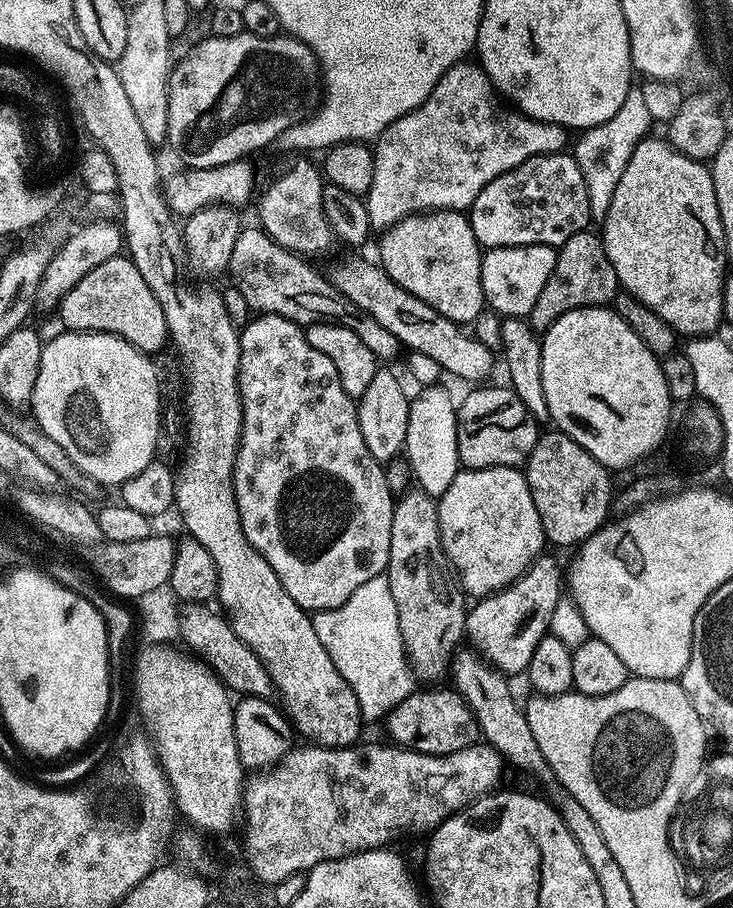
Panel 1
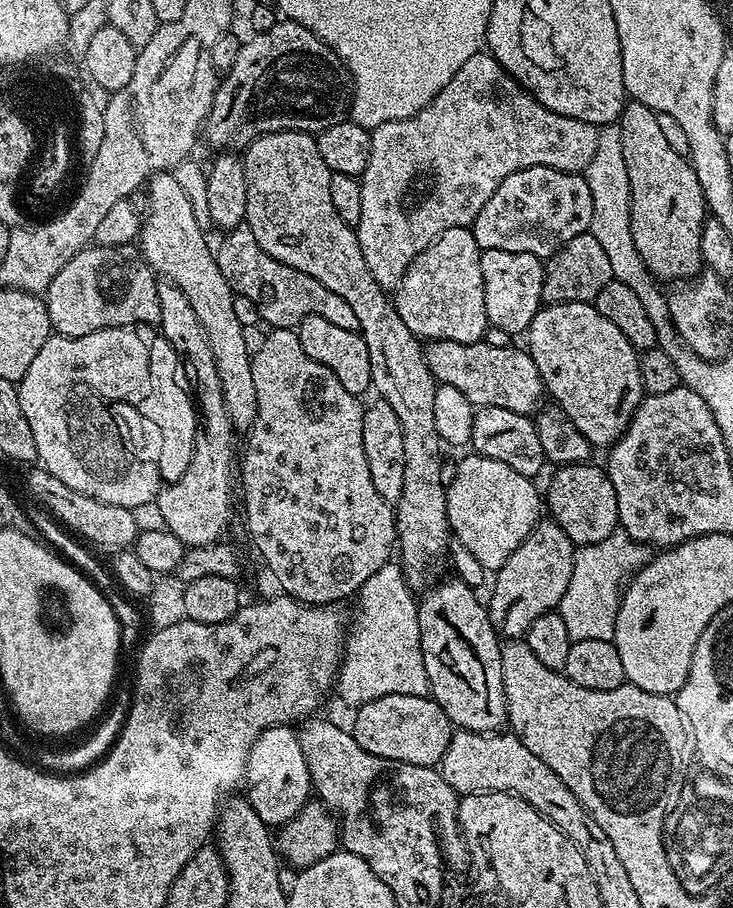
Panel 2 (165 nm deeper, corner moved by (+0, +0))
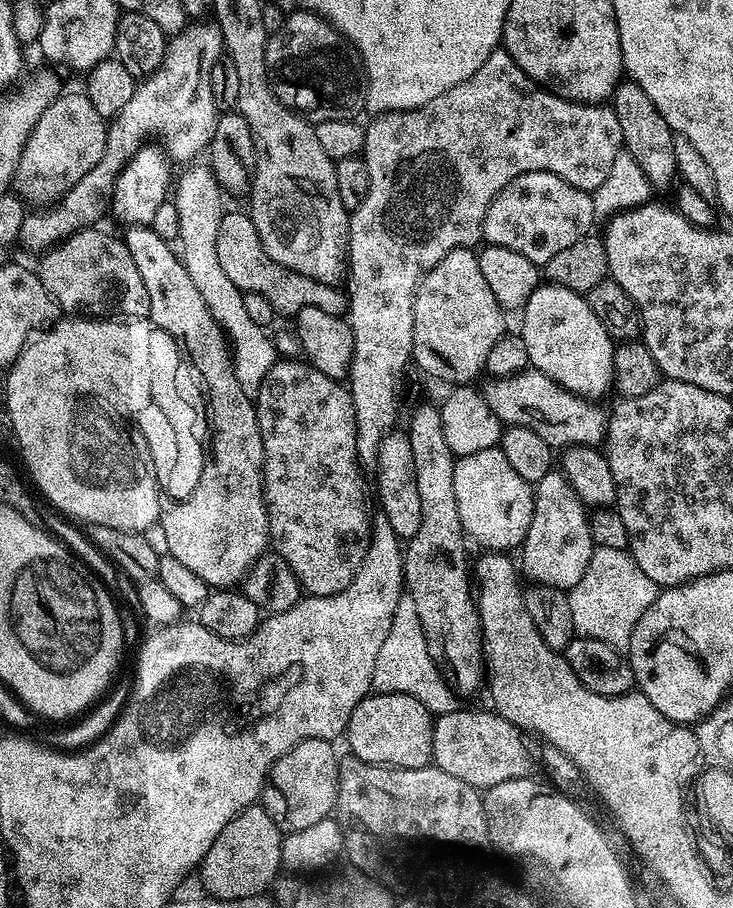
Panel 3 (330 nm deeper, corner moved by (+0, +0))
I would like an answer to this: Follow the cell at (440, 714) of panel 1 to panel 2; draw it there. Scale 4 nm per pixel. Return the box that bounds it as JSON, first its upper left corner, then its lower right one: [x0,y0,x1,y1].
[350,694,454,768]

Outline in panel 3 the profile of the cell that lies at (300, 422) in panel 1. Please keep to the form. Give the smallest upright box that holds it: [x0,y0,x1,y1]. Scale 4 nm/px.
[254,358,372,595]

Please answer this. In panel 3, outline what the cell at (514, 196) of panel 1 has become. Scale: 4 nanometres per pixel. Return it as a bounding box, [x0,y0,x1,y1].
[483,172,597,266]

